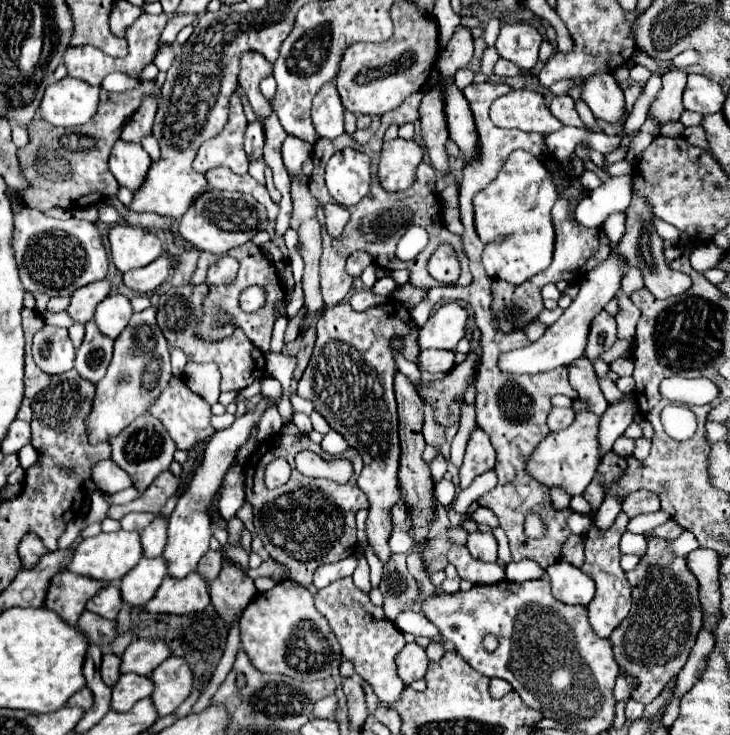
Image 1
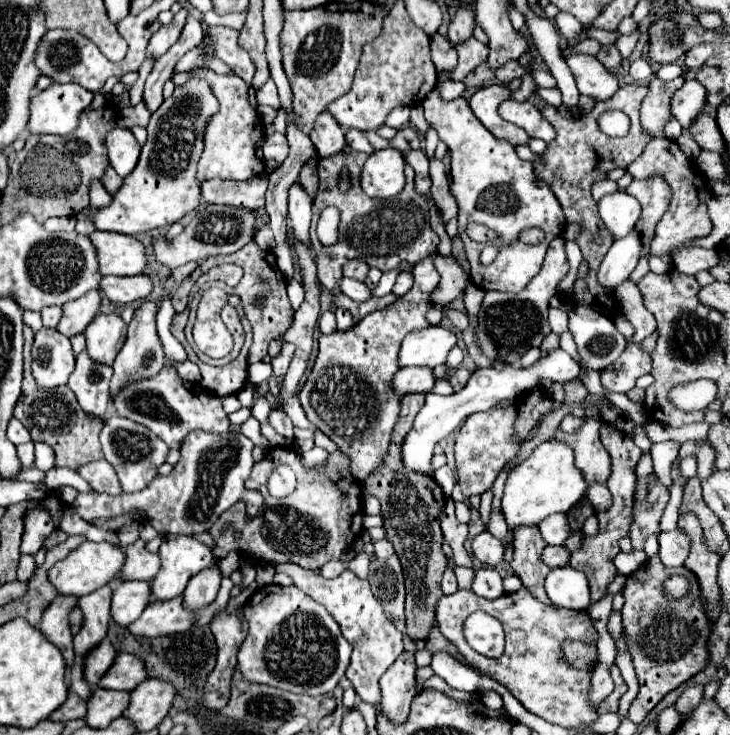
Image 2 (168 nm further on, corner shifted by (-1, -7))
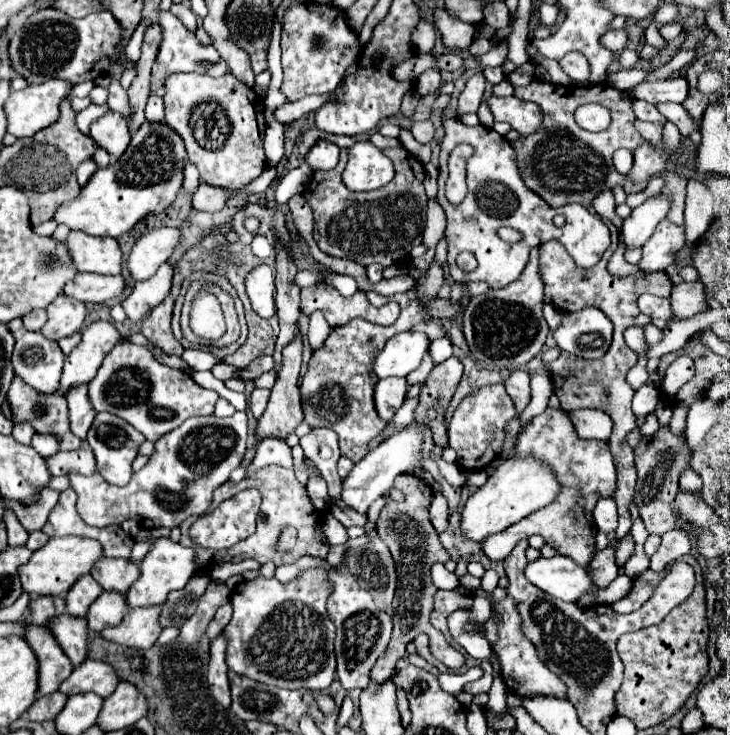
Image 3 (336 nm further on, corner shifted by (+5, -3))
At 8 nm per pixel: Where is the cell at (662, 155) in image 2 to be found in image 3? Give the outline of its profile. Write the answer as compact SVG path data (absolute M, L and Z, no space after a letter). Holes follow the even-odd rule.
M663 219L651 239L643 245L643 259L639 263L643 273L663 271L671 261L673 253L685 245L685 227L679 227Z

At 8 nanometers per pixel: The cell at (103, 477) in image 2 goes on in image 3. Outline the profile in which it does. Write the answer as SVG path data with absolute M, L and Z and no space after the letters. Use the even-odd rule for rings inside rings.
M81 447L77 451L59 451L57 455L47 459L47 467L53 477L79 473L91 477L97 473L97 463L91 447Z

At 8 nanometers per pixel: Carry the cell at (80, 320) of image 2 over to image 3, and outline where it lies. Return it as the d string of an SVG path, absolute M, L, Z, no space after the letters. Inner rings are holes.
M59 295L49 307L47 307L47 323L41 329L41 333L49 339L61 339L67 335L73 335L81 329L85 321L85 303L79 299L73 299L69 295Z

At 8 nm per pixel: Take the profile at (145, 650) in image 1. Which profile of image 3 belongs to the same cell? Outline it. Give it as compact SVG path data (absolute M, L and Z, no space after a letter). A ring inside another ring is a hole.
M89 659L61 683L59 691L67 695L93 691L101 697L109 697L115 691L117 683L119 683L119 673L109 663Z

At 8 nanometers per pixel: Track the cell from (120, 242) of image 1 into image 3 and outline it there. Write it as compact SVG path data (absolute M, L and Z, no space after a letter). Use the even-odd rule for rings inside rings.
M71 231L67 237L69 251L79 271L121 275L123 251L113 237L95 237L85 231Z

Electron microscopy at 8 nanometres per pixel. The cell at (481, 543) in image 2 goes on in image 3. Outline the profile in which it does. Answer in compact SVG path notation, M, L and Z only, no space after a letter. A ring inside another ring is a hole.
M547 407L541 415L537 415L525 427L523 435L517 441L517 457L525 457L529 453L553 465L553 471L563 483L561 495L557 495L557 499L549 507L543 507L541 511L535 511L533 515L529 515L529 519L521 519L521 523L515 523L513 527L507 527L505 531L495 533L493 537L487 537L481 543L481 549L491 561L501 561L509 555L509 551L521 539L537 533L537 535L543 535L545 541L553 545L559 555L567 555L575 563L585 565L595 551L597 531L595 531L595 521L593 521L593 507L599 497L613 495L617 487L609 445L607 441L599 441L599 439L577 437L577 433L573 431L569 423L567 413Z

